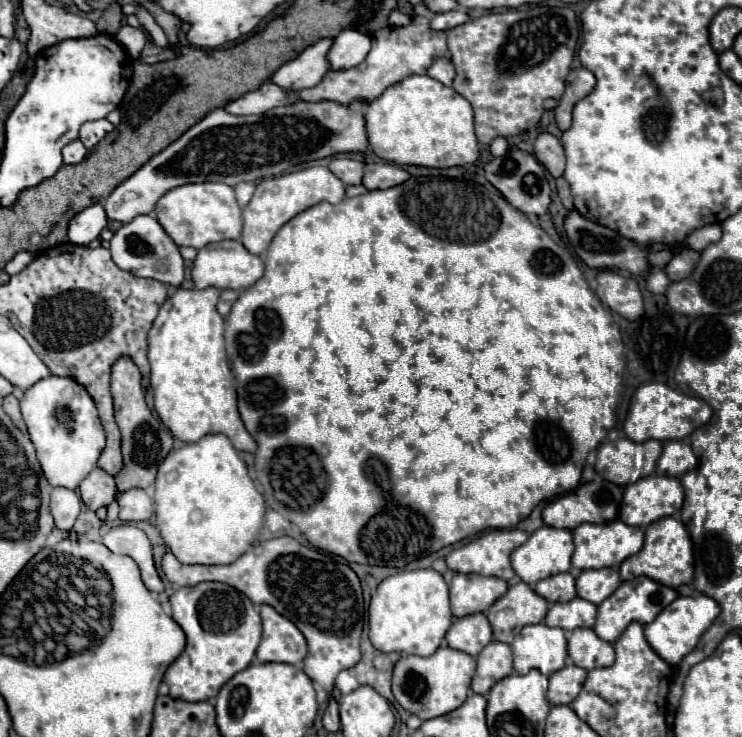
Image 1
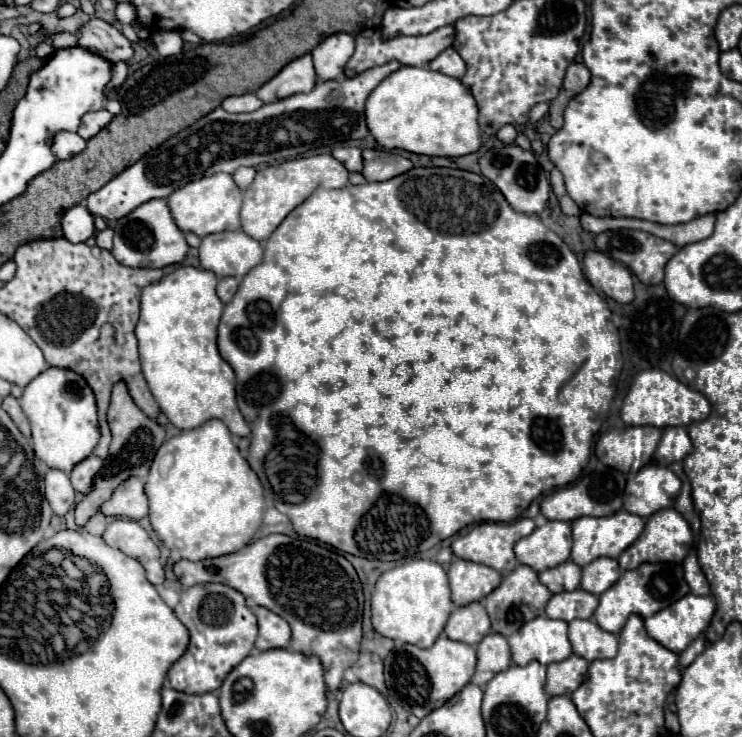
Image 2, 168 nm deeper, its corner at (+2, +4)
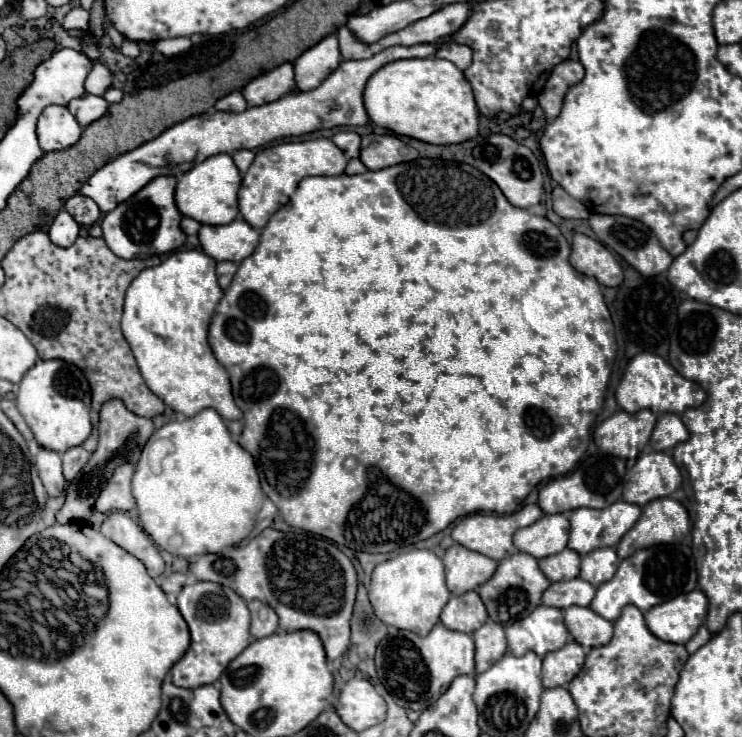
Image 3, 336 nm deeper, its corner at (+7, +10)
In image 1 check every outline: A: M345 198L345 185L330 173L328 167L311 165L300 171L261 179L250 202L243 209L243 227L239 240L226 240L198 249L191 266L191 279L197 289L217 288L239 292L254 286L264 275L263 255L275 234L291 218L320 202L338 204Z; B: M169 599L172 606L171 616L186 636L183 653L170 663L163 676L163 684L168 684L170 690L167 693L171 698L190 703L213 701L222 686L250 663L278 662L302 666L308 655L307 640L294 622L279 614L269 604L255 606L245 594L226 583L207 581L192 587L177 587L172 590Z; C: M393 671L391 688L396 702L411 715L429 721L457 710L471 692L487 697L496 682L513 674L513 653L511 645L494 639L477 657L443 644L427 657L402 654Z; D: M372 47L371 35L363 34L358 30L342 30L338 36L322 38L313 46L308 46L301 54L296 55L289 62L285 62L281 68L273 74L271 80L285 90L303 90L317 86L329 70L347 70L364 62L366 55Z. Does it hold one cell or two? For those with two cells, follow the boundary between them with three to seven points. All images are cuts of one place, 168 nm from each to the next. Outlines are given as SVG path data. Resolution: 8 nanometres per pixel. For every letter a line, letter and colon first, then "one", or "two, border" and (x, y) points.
A: two, border (239, 240), (251, 253), (261, 258)
B: two, border (258, 606), (261, 633), (254, 653), (254, 661)
C: two, border (475, 657), (474, 673), (470, 682), (470, 689), (472, 691)
D: two, border (333, 39), (327, 53), (328, 63), (331, 68)

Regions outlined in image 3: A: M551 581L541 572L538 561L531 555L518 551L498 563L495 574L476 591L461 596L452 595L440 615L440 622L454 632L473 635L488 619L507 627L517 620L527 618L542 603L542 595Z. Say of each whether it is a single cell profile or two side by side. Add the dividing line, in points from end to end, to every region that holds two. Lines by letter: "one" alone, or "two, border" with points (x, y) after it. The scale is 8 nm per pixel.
A: two, border (477, 590), (482, 604), (488, 618)

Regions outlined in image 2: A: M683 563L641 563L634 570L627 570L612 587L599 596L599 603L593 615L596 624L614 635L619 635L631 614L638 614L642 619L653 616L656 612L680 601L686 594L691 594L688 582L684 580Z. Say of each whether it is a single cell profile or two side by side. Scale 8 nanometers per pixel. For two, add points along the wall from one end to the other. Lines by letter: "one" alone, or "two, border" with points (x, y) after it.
A: one

